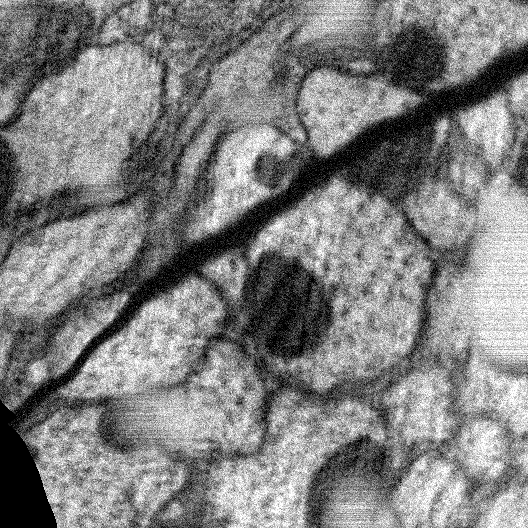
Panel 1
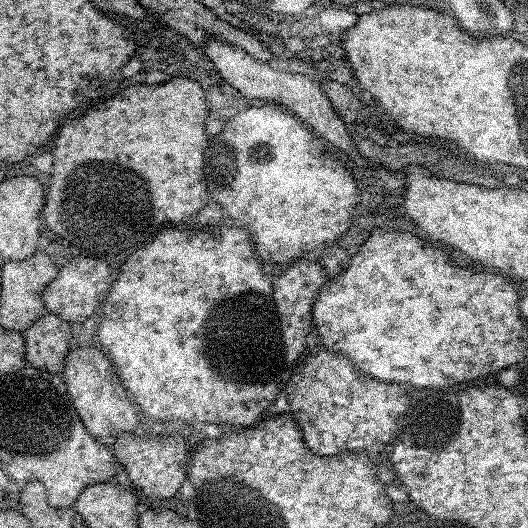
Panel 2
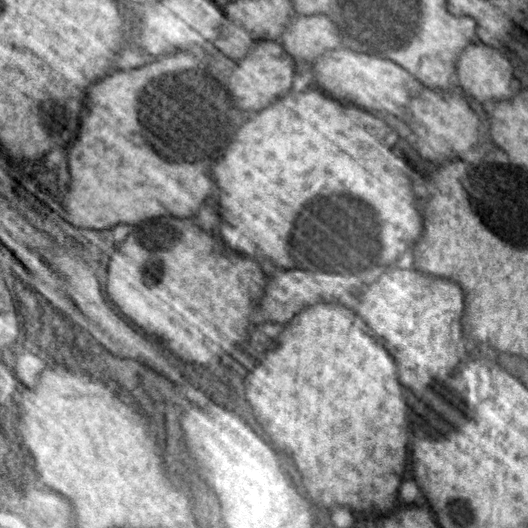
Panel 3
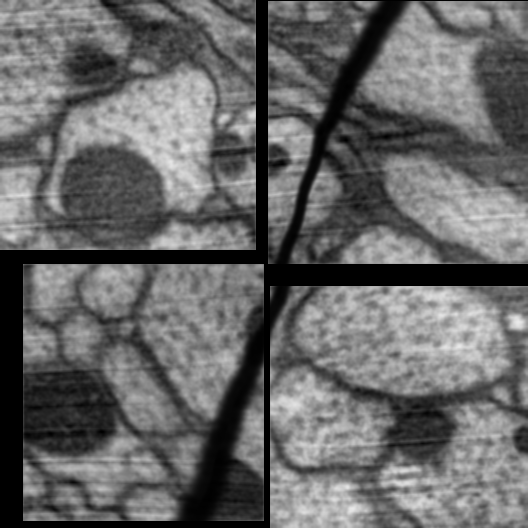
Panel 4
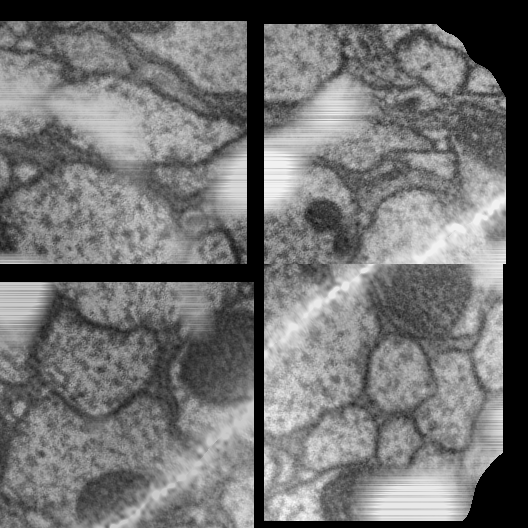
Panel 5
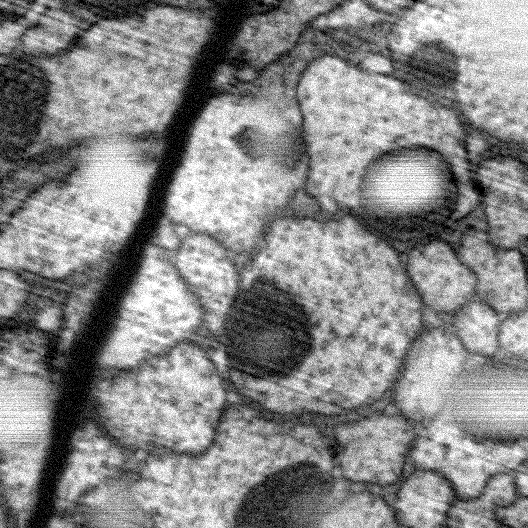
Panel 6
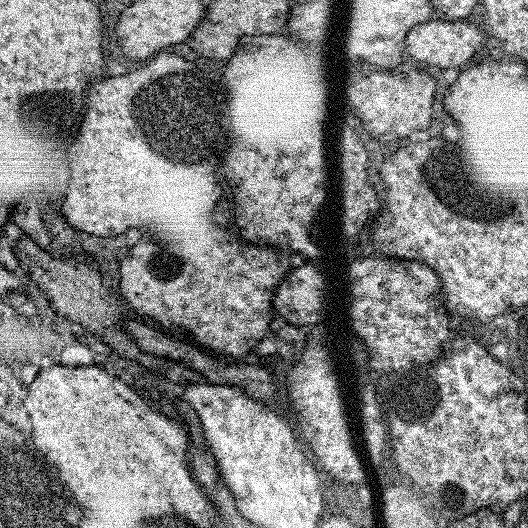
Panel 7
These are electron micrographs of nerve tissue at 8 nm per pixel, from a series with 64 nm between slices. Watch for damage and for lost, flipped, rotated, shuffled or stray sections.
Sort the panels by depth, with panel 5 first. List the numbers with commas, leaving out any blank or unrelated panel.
5, 7, 1, 6, 4, 3, 2

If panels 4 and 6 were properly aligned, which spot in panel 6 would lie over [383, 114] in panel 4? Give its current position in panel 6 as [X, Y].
[155, 133]

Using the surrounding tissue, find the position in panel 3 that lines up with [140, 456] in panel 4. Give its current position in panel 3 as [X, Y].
[424, 66]

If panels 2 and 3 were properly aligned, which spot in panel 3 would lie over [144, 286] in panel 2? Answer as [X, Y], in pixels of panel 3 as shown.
[270, 143]

